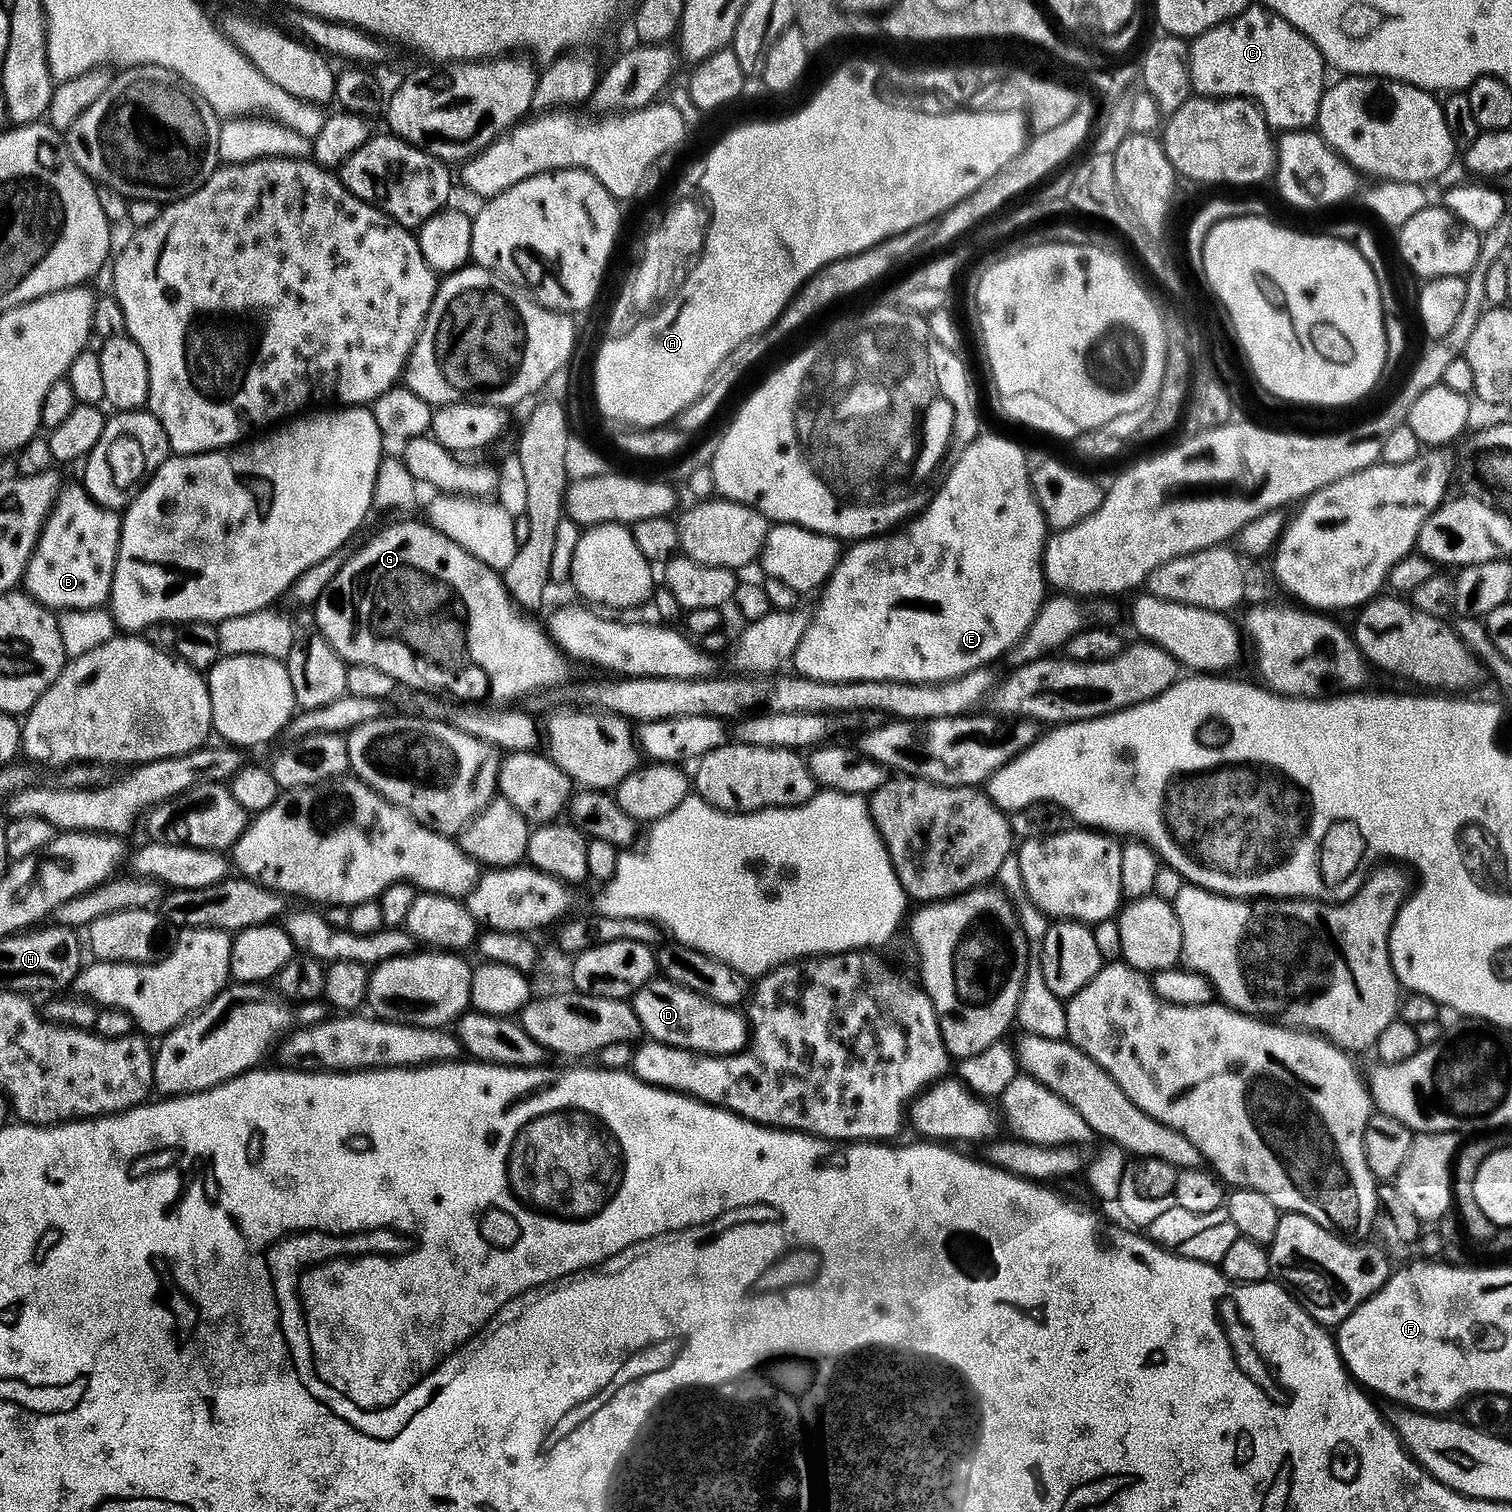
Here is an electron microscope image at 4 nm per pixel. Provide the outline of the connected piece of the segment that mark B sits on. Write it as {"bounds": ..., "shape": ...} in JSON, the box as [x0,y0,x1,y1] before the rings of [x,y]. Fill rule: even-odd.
{"bounds":[23,483,120,612],"shape":[[[65,483],[48,513],[24,571],[23,591],[44,608],[72,612],[109,603],[120,549],[119,511],[96,504],[83,483]]]}

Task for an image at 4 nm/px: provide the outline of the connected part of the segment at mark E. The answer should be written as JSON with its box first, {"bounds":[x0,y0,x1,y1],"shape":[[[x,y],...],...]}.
{"bounds":[794,434,1050,684],"shape":[[[985,434],[977,435],[973,440],[972,445],[968,447],[965,452],[959,453],[956,457],[956,464],[948,471],[944,478],[944,483],[936,489],[936,495],[924,505],[922,511],[915,518],[909,519],[903,526],[897,527],[895,530],[889,531],[887,534],[877,534],[875,536],[867,537],[863,540],[855,541],[851,545],[852,548],[841,555],[840,561],[836,564],[836,569],[832,571],[831,576],[828,577],[828,583],[823,585],[822,593],[824,597],[820,600],[820,605],[817,606],[816,612],[811,617],[811,624],[805,632],[805,636],[798,643],[797,650],[794,655],[795,671],[806,678],[814,678],[822,682],[854,682],[855,680],[897,680],[903,684],[938,684],[942,680],[953,680],[959,676],[965,676],[968,672],[972,672],[976,668],[982,668],[991,665],[992,660],[996,660],[999,656],[1007,657],[1012,649],[1016,647],[1016,643],[1023,639],[1024,635],[1028,633],[1028,628],[1034,622],[1034,618],[1040,612],[1043,606],[1046,593],[1046,581],[1044,578],[1044,546],[1046,537],[1049,535],[1050,529],[1044,522],[1044,515],[1038,506],[1036,496],[1032,493],[1032,477],[1030,475],[1030,460],[1024,457],[1024,452],[1012,440],[1007,440],[1004,436],[984,436]]]}

